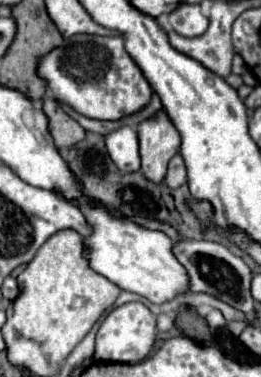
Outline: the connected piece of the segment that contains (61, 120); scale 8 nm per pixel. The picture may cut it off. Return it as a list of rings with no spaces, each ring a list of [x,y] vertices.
[[[47,99],[43,103],[43,111],[45,115],[49,117],[49,123],[51,123],[51,135],[55,139],[55,145],[61,149],[61,147],[71,147],[75,143],[79,143],[83,137],[85,137],[85,129],[75,121],[71,119],[55,99]]]

